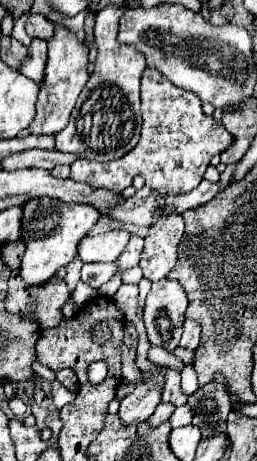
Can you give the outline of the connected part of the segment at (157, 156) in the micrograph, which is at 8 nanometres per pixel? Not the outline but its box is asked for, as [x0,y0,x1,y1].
[71,66,233,196]

